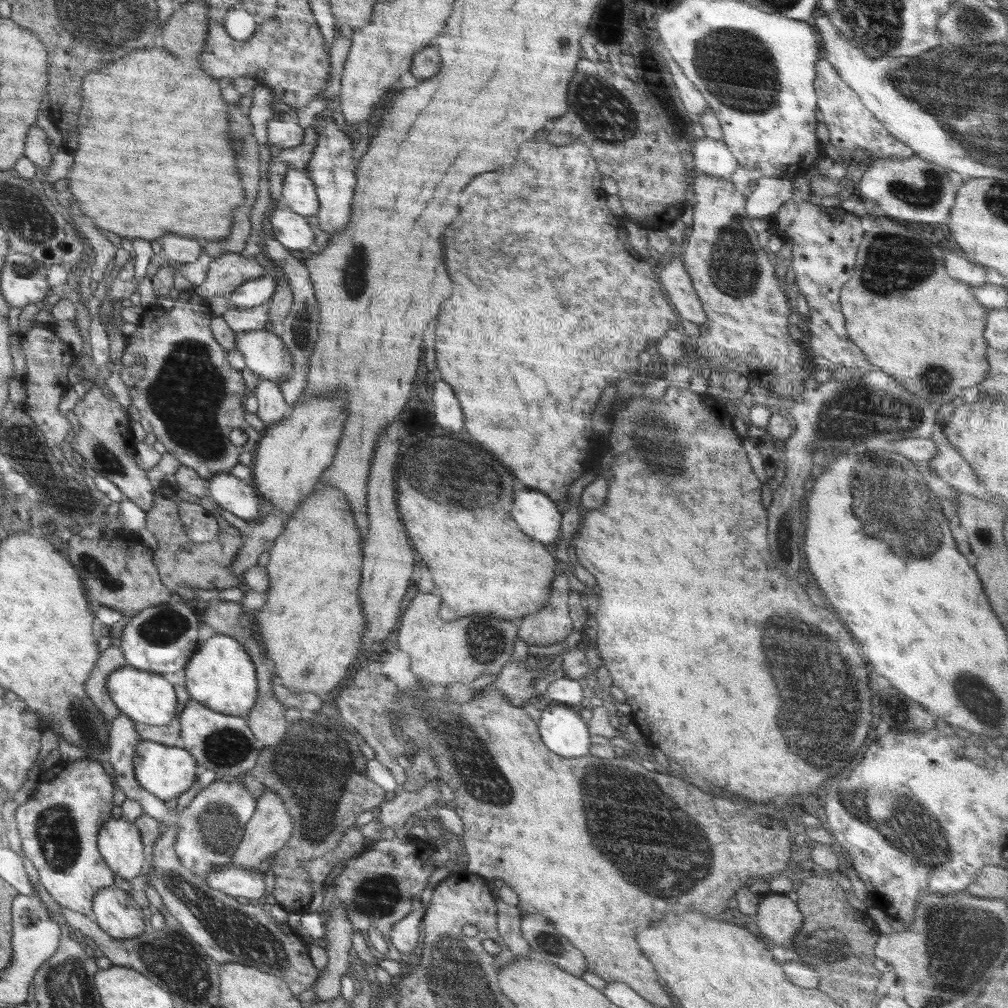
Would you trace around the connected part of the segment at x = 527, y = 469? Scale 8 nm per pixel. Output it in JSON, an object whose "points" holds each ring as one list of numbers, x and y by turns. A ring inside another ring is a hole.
{"points":[[544,140,544,142,524,142,522,148,520,148,518,158,514,160,514,166,510,166,508,170,496,170,496,172,486,172,486,174,482,174,482,176,476,176,476,178,468,184,468,188,464,188,464,192,462,192,462,194,464,194,464,196,462,196,464,200,460,200,460,202,462,202,462,204,460,204,460,214,458,214,456,220,444,230,446,270,448,270,448,276,452,278,452,282,458,286,458,294,454,294,450,300,444,302,444,306,442,306,440,314,438,314,438,326,436,326,436,332,434,332,434,334,436,334,436,366,438,366,438,370,440,370,440,378,442,378,444,382,448,382,448,384,454,388,454,394,456,394,456,398,460,400,460,406,462,406,462,412,464,412,464,426,466,426,466,430,468,430,478,442,482,442,484,446,488,446,488,450,492,450,492,452,512,470,512,474,514,474,518,480,522,480,526,486,536,488,536,490,546,492,546,494,548,494,548,492,556,492,556,494,560,492,560,498,556,498,554,501,566,500,568,486,570,486,576,478,580,478,580,476,586,472,586,466,590,464,590,448,592,448,592,444,594,444,594,430,592,430,590,414,594,412,594,408,596,408,594,402,598,402,602,390,604,390,612,380,620,378,622,374,632,376,632,374,636,372,636,368,640,366,638,354,640,354,646,346,652,346,652,344,654,344,660,336,664,336,668,330,672,330,672,328,674,329,676,326,679,326,678,322,682,322,682,318,679,317,674,306,670,304,667,294,663,291,663,288,660,288,660,284,656,282,656,276,652,274,650,266,648,266,642,258,630,254,632,246,628,244,626,230,620,228,618,220,614,220,612,212,608,210,604,192,600,192,600,180,602,180,602,176,600,176,600,172,598,172,598,196,596,196,596,162,594,162,594,158,590,156,590,152,588,152,588,148,586,148,584,144,578,142,578,144,570,144,570,146,554,146,554,144,546,142,546,140]]}

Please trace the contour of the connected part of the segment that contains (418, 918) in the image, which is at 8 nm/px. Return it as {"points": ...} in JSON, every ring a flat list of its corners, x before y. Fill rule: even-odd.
{"points":[[424,908,410,911,392,927,390,942,403,956,417,948,420,935,422,935,421,922,425,914]]}

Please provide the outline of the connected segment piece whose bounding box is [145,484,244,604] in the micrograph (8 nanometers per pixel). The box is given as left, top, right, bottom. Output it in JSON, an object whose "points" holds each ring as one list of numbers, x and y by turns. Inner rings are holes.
{"points":[[166,484,159,489,156,489,154,504,152,504,150,510,145,511,147,519,145,528,154,536,154,538,156,538,156,541,159,544,159,547,153,551,153,563,157,566,162,584,166,589,170,590,173,595,177,595,182,602,187,604,189,602,196,602,196,600,194,600,194,598,196,598,194,591,197,591,198,589,216,589,218,591,222,591,233,588,233,586,237,586,237,584,241,582,242,577,234,576,231,573,229,566,235,559,238,549,244,544,244,538,238,529,228,524,228,522,220,516,218,506,214,504,214,506,212,506,212,508,208,508,208,510,212,510,212,514,214,514,214,517,216,516,216,520,218,520,217,524,220,526,218,538,216,538,216,540,203,543,189,541,188,537,183,532,184,527,182,525,182,521,180,521,180,517,178,517,178,504,181,501,185,501,186,497,187,495,185,492,182,492,179,488]]}

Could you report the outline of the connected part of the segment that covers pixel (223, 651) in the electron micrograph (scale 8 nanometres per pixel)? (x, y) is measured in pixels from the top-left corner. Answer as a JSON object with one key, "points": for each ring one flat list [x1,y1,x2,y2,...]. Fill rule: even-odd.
{"points":[[217,633,201,641,189,658,184,672,184,685,192,700,212,710,244,718,256,702,257,672,251,656,235,638]]}

